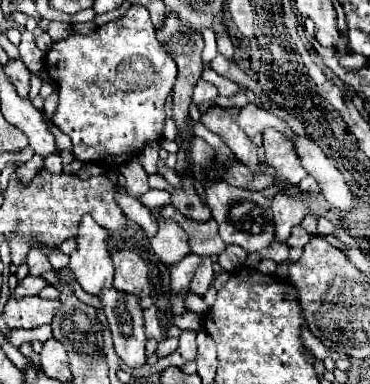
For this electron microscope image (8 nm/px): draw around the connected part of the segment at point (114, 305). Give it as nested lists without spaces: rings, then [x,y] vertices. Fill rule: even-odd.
[[[103,290],[99,300],[105,304],[103,312],[109,320],[109,328],[113,334],[115,354],[129,368],[145,366],[145,330],[143,330],[143,310],[139,308],[139,298],[131,294],[123,294],[119,290]]]

